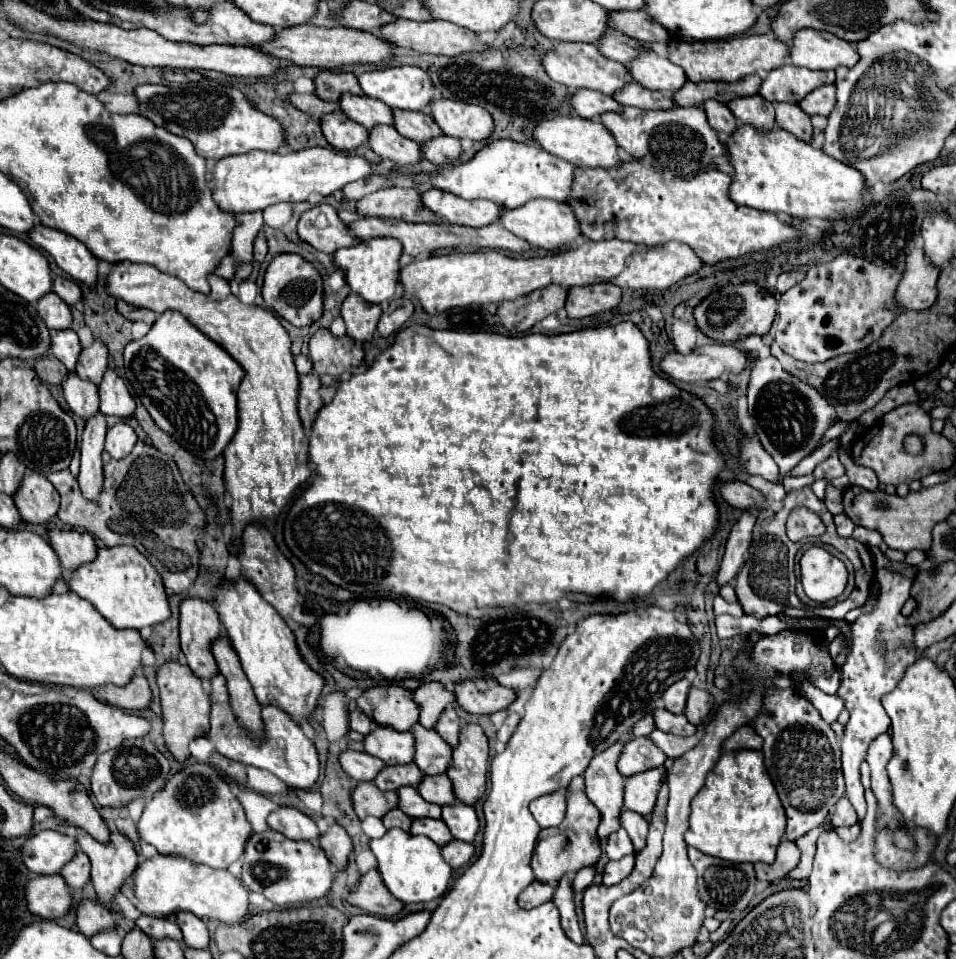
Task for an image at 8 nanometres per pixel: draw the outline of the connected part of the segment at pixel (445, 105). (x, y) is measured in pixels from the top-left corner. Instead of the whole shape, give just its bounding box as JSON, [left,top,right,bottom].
[429,98,493,140]

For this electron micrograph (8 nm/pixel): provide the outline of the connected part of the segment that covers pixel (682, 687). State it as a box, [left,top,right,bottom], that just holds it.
[663,680,691,714]

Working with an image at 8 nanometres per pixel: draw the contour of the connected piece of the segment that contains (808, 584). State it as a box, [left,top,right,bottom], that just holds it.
[801,545,847,600]

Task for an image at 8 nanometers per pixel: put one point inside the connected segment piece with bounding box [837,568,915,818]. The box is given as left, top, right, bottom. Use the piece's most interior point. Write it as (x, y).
(881, 650)

